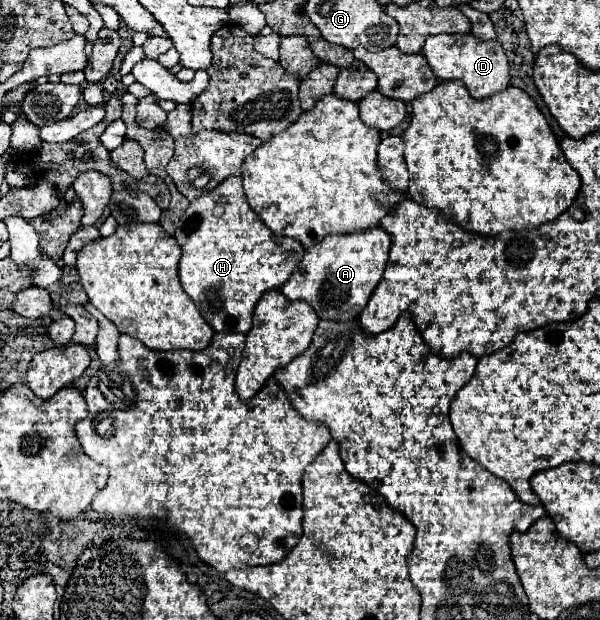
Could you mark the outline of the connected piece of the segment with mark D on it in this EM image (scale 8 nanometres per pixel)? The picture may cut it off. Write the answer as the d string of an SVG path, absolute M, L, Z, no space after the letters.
M437 34L429 36L423 46L423 54L431 64L437 80L463 80L469 94L477 100L495 92L503 92L509 86L507 56L497 40L475 40L469 34Z

